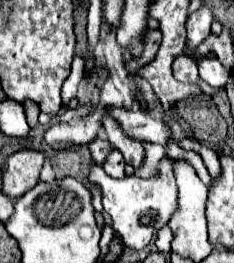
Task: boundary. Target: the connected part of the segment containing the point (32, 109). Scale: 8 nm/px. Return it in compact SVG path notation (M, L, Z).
M25 100L25 102L23 102L23 106L25 106L25 116L27 116L29 126L31 126L31 128L35 128L35 126L37 126L37 116L39 116L37 102L33 102L33 100Z

